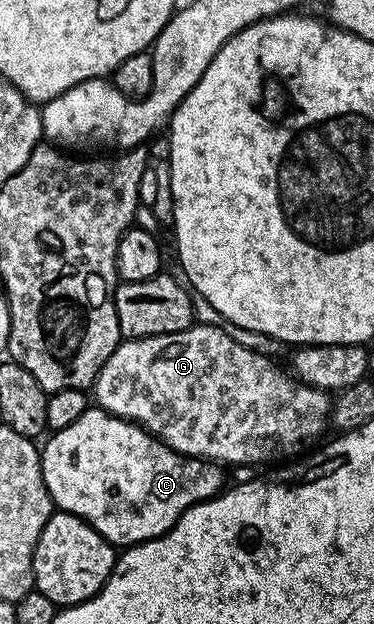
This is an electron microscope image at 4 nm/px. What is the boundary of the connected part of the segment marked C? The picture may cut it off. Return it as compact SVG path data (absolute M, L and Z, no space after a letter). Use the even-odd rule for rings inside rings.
M100 407L86 408L85 413L79 415L79 419L75 419L75 423L56 430L52 436L53 438L45 446L43 444L40 446L39 464L41 466L41 478L51 495L54 506L62 513L73 513L82 521L87 522L93 530L101 534L114 547L142 545L145 541L162 537L192 505L198 505L200 501L208 501L209 498L217 496L226 484L226 482L224 483L226 470L218 462L202 461L199 457L185 457L181 453L176 453L173 449L167 448L157 441L156 438L145 433L140 426L131 421L124 421L122 417L113 417Z

